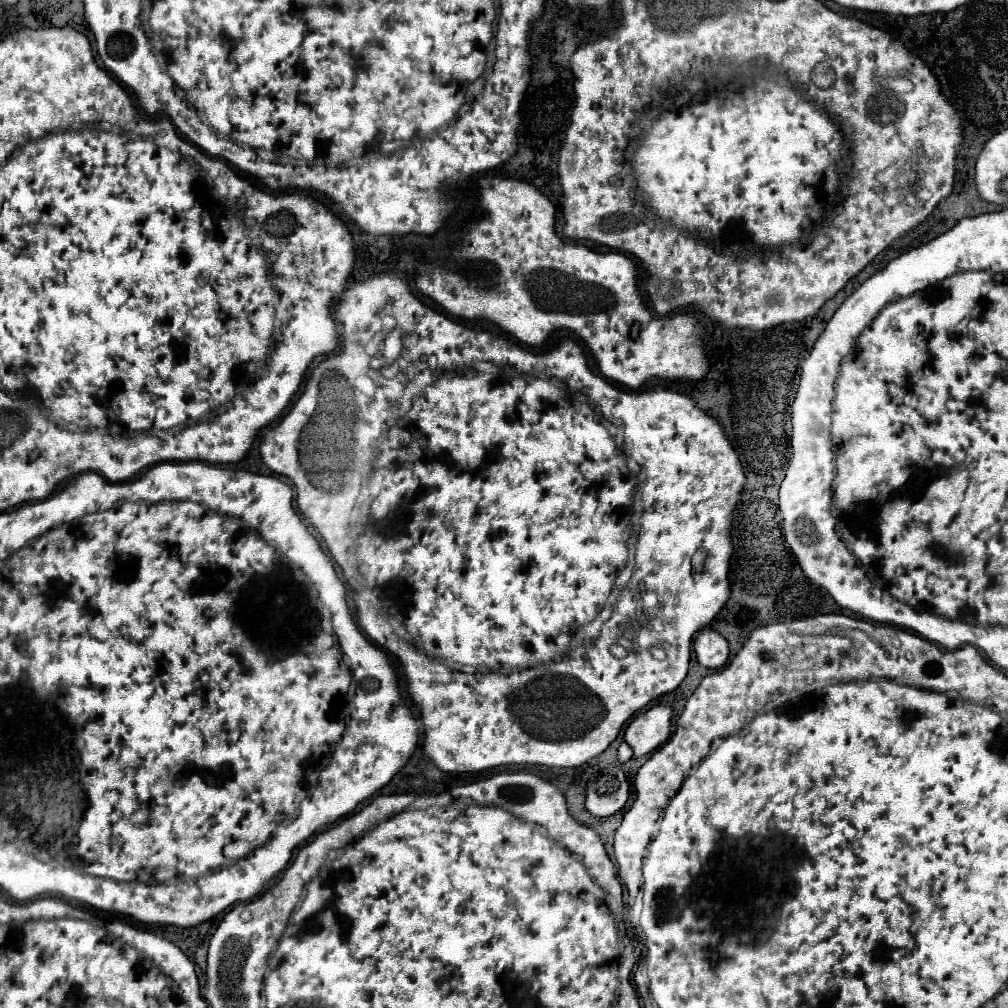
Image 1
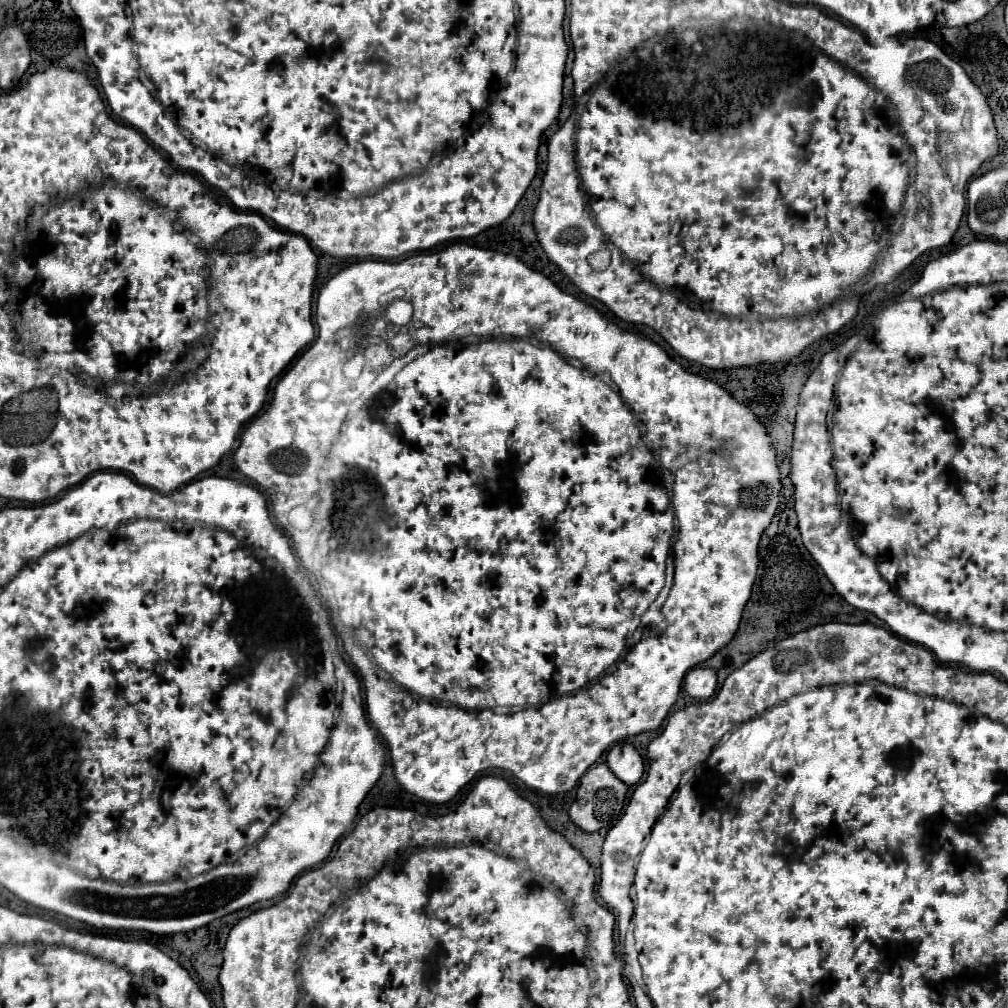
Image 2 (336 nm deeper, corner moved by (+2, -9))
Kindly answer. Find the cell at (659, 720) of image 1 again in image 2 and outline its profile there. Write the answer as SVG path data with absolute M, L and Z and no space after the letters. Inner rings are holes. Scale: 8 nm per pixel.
M616 743L610 749L606 763L626 785L636 785L644 773L644 759L632 743Z

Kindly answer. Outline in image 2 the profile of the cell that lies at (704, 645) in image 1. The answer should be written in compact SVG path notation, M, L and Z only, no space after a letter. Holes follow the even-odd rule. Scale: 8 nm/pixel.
M708 667L692 669L684 679L684 689L694 699L710 699L716 691L716 673Z

